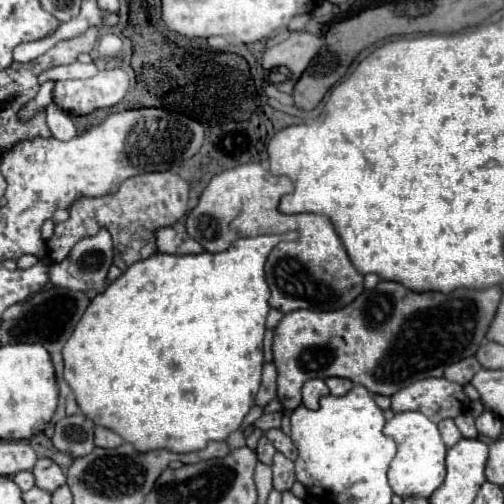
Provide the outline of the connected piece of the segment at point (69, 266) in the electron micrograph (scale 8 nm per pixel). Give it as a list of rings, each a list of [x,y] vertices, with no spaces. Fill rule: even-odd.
[[[103,229],[93,237],[85,237],[81,239],[71,253],[67,255],[65,261],[61,263],[53,263],[49,269],[49,281],[57,287],[63,289],[71,289],[71,291],[93,291],[93,293],[101,293],[107,287],[107,271],[111,267],[113,261],[113,243],[111,243],[111,235]]]

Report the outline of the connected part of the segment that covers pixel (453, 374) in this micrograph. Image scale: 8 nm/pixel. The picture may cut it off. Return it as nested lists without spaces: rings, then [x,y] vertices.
[[[465,357],[465,359],[453,363],[453,365],[449,365],[449,367],[445,369],[445,379],[453,381],[453,383],[465,385],[465,383],[471,381],[471,377],[473,377],[479,369],[481,369],[481,365],[477,363],[475,357]]]

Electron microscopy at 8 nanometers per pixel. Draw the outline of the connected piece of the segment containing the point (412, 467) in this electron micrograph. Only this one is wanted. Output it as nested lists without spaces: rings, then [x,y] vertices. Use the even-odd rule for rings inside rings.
[[[419,411],[397,413],[387,421],[385,435],[391,435],[397,443],[397,455],[389,465],[389,485],[395,495],[407,497],[429,497],[445,481],[445,443],[439,435],[437,425]]]

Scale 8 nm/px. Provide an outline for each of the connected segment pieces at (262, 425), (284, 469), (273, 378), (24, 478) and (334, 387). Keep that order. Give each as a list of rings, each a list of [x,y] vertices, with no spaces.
[[[263,413],[253,425],[263,431],[269,431],[273,427],[281,427],[281,417],[283,417],[283,413]]]
[[[275,453],[273,459],[273,487],[277,491],[289,491],[291,485],[295,483],[295,467],[293,461],[289,461],[285,455]]]
[[[265,363],[261,389],[259,389],[257,397],[255,397],[255,403],[265,407],[275,397],[277,397],[277,367],[275,367],[275,363]]]
[[[21,471],[21,473],[17,473],[17,475],[13,477],[13,481],[19,485],[21,491],[27,491],[27,489],[31,489],[31,487],[35,485],[35,479],[33,479],[33,473],[31,473],[31,471]]]
[[[339,377],[325,379],[325,383],[327,383],[327,387],[329,387],[331,395],[345,395],[345,393],[353,387],[353,383],[351,383],[349,379],[339,379]]]

